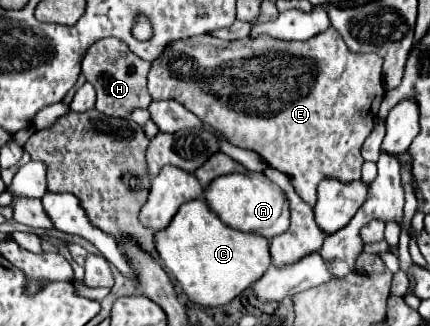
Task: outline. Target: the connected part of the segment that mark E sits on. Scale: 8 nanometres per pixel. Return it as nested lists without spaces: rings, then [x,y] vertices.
[[[333,27],[307,41],[279,41],[263,35],[257,39],[223,41],[199,35],[175,41],[153,61],[147,91],[153,101],[173,99],[185,105],[205,125],[225,135],[229,143],[259,153],[273,169],[287,175],[297,195],[313,207],[317,185],[323,179],[333,177],[341,183],[361,179],[363,157],[359,149],[373,131],[385,95],[381,65],[383,57],[377,53],[351,53]]]

